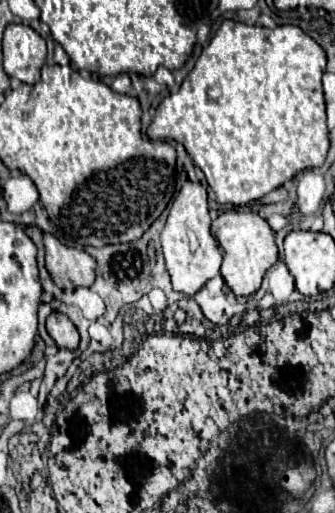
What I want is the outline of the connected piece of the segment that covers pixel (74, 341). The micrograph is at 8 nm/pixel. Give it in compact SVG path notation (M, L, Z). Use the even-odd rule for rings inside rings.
M52 312L46 320L46 330L52 336L52 340L58 344L58 348L66 348L66 350L78 348L80 336L68 316L64 316L60 312Z

